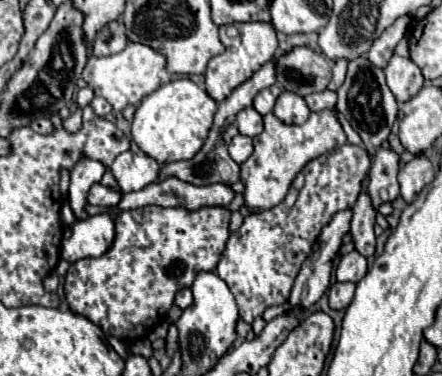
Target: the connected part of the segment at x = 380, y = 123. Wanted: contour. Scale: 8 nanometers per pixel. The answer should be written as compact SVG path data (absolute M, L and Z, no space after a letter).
M366 53L348 63L346 81L338 89L336 109L346 117L346 121L352 125L352 129L360 135L362 147L366 149L366 153L370 153L370 159L372 159L390 135L390 129L392 129L396 115L398 115L398 101L386 85L384 71L378 69L376 65L370 65L370 59Z

